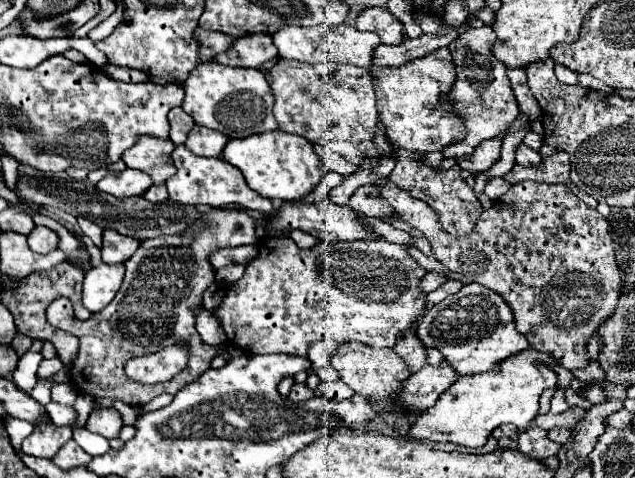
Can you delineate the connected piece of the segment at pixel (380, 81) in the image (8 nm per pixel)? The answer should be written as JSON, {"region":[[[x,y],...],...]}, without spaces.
{"region":[[[448,48],[434,50],[400,68],[374,68],[372,80],[378,98],[378,114],[386,124],[386,134],[392,144],[416,152],[436,152],[464,140],[466,124],[450,100],[450,90],[456,82],[456,66],[452,64]]]}

